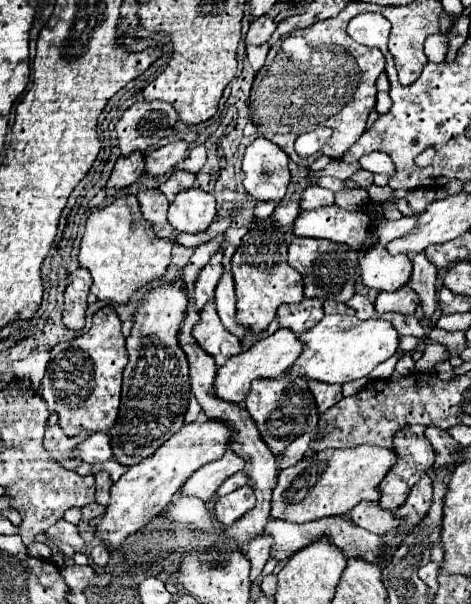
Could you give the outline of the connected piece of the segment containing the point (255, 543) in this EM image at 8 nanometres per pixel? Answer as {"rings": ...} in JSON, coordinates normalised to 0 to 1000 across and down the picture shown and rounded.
{"rings":[[[552,882],[544,886],[527,906],[522,906],[522,922],[531,925],[535,932],[535,949],[531,949],[531,959],[544,962],[548,952],[556,949],[569,922],[573,922],[573,902],[577,902],[577,892],[565,886],[565,882]]]}

